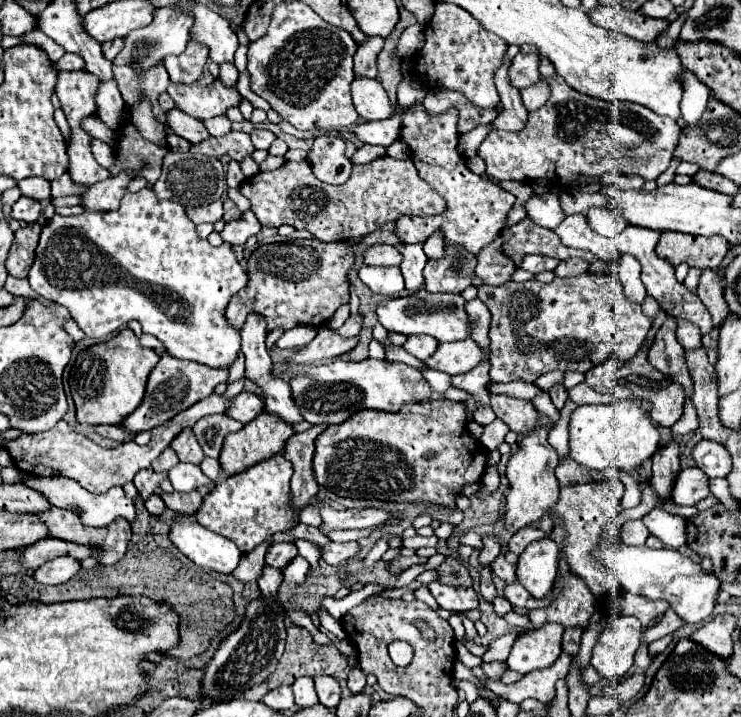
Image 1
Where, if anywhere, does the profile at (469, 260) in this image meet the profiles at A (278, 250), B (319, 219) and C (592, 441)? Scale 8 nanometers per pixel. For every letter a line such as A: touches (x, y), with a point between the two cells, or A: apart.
A: apart
B: apart
C: apart

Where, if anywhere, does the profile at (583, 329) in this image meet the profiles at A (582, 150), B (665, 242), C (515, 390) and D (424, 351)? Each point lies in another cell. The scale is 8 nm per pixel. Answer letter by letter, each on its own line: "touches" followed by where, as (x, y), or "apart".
A: apart
B: apart
C: touches (512, 380)
D: apart

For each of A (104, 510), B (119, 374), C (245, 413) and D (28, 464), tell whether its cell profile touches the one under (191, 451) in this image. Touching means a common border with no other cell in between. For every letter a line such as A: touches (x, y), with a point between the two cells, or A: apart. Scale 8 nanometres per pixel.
A: apart
B: apart
C: apart
D: touches (178, 434)

